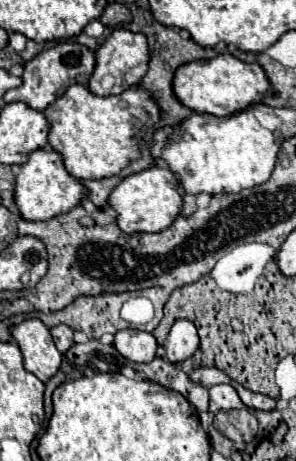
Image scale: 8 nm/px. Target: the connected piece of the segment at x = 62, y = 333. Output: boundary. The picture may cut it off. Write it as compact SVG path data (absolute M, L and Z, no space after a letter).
M64 324L50 328L50 334L52 334L52 338L54 338L56 348L58 348L62 354L66 354L66 350L74 344L74 342L72 342L72 330L70 330L68 326L64 326Z

